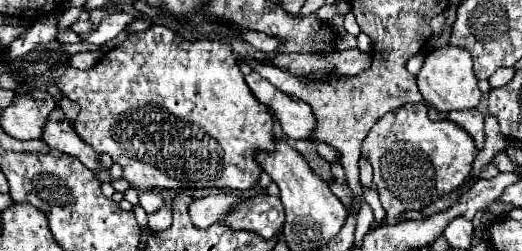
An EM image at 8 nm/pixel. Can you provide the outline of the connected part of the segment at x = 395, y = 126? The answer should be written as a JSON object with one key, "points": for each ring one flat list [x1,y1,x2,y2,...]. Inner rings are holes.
{"points":[[406,104,384,114,362,144,362,156,374,166,374,182,386,210,384,224,398,224,402,212,422,210,436,198,462,186,478,150,472,138,450,120,432,122,426,104]]}

